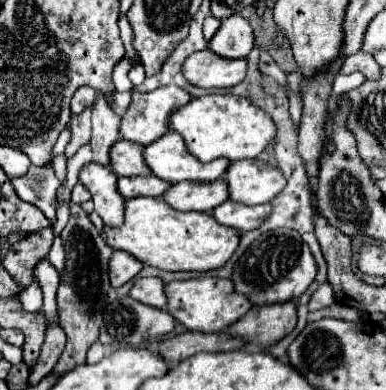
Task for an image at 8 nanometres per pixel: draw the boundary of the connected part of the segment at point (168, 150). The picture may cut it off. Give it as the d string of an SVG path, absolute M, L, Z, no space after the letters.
M168 131L158 141L144 147L144 161L152 175L168 181L216 181L224 175L226 167L230 165L228 159L214 159L210 163L200 163L194 159L184 145L184 139Z

